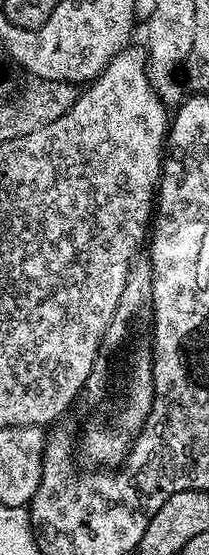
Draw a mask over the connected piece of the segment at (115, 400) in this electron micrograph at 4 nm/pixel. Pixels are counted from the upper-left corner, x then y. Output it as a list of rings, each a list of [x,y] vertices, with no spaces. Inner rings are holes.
[[[145,260],[138,261],[129,270],[127,284],[123,288],[123,296],[119,296],[119,304],[115,308],[115,316],[111,316],[111,324],[101,341],[101,348],[97,351],[97,359],[91,368],[91,376],[87,376],[85,388],[83,391],[83,402],[85,398],[85,423],[81,426],[81,438],[79,434],[79,454],[90,462],[93,468],[117,468],[124,463],[125,458],[129,455],[129,450],[133,446],[133,441],[139,436],[139,432],[145,427],[147,416],[151,412],[153,403],[153,297],[151,296],[151,280],[153,272],[150,263]]]

